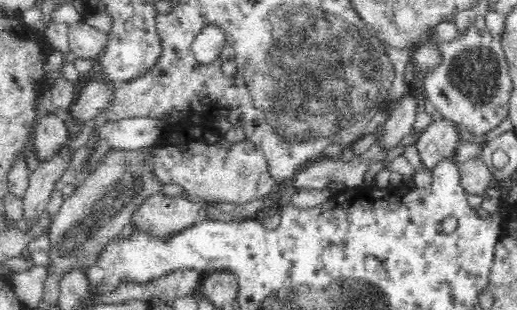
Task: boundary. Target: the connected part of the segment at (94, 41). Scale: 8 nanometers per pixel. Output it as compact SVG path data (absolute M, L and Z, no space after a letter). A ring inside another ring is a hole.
M84 22L73 23L67 28L69 49L79 58L97 59L111 43L112 30L103 32Z

